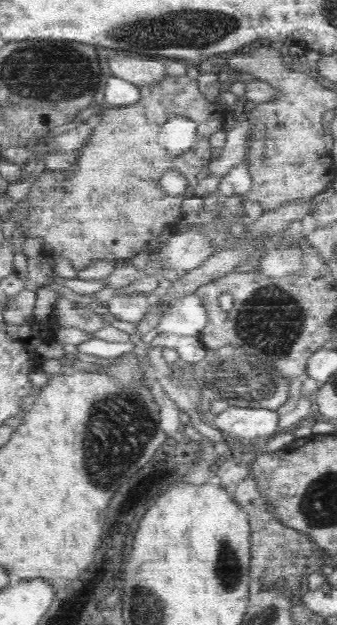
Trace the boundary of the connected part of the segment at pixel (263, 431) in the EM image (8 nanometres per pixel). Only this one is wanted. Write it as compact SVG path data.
M233 407L210 418L212 425L225 436L250 438L260 444L273 434L278 434L279 415L268 408Z

